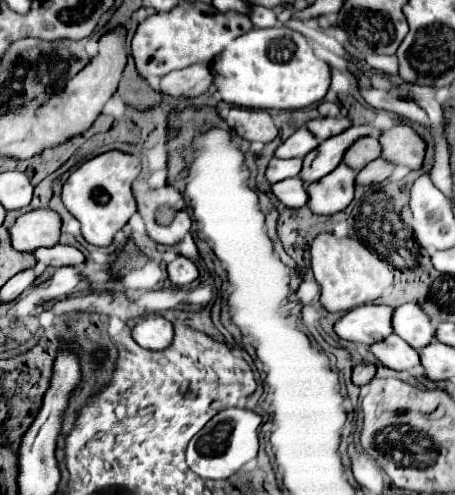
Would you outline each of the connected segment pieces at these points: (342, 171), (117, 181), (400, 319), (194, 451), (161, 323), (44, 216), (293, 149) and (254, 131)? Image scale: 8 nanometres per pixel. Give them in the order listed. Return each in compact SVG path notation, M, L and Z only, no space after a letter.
M340 163L326 177L310 183L306 189L310 193L310 209L314 209L318 215L334 215L344 211L354 199L354 179L356 171Z
M120 151L102 153L82 163L62 187L62 201L66 209L82 223L82 237L96 247L108 247L114 235L136 213L136 201L132 195L132 181L140 173L140 159Z
M406 303L394 311L394 333L420 351L434 341L436 327L420 305Z
M222 409L198 431L186 449L188 467L202 479L228 479L258 453L258 427L262 417L250 409Z
M148 317L132 327L132 339L152 351L162 351L172 343L172 323L164 317Z
M36 209L16 219L10 229L12 247L20 253L34 253L38 247L52 247L60 237L60 217L52 209Z
M300 127L296 133L292 133L278 149L276 149L276 157L282 159L290 159L290 157L306 157L312 149L316 149L320 145L320 141L306 129Z
M230 109L226 123L246 141L262 141L270 143L278 129L274 127L268 111L252 111L252 109Z

